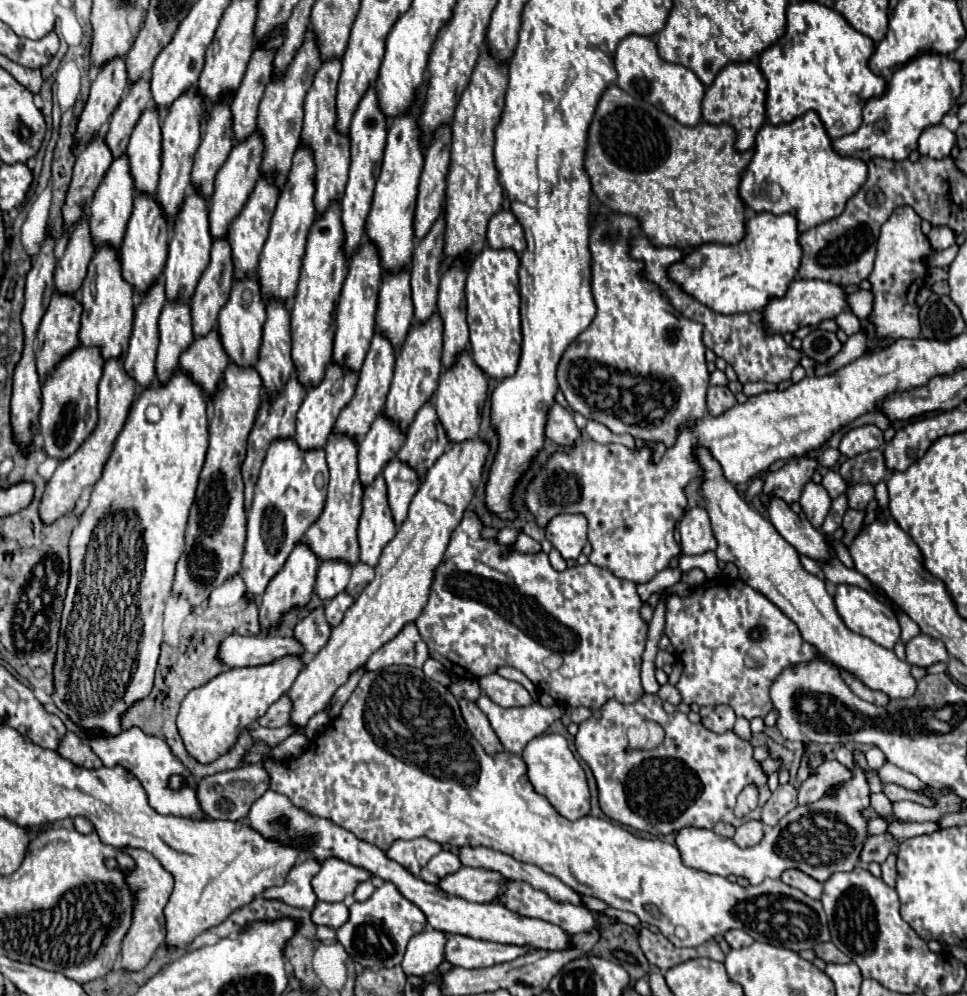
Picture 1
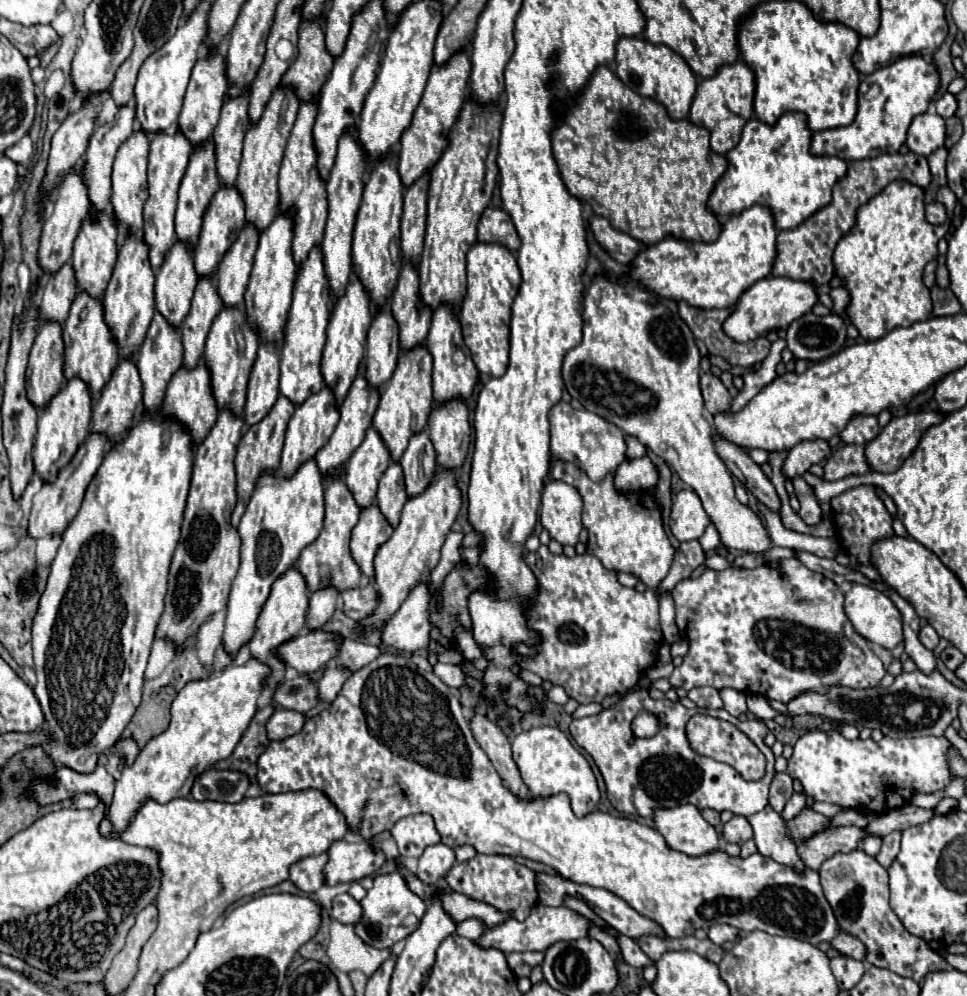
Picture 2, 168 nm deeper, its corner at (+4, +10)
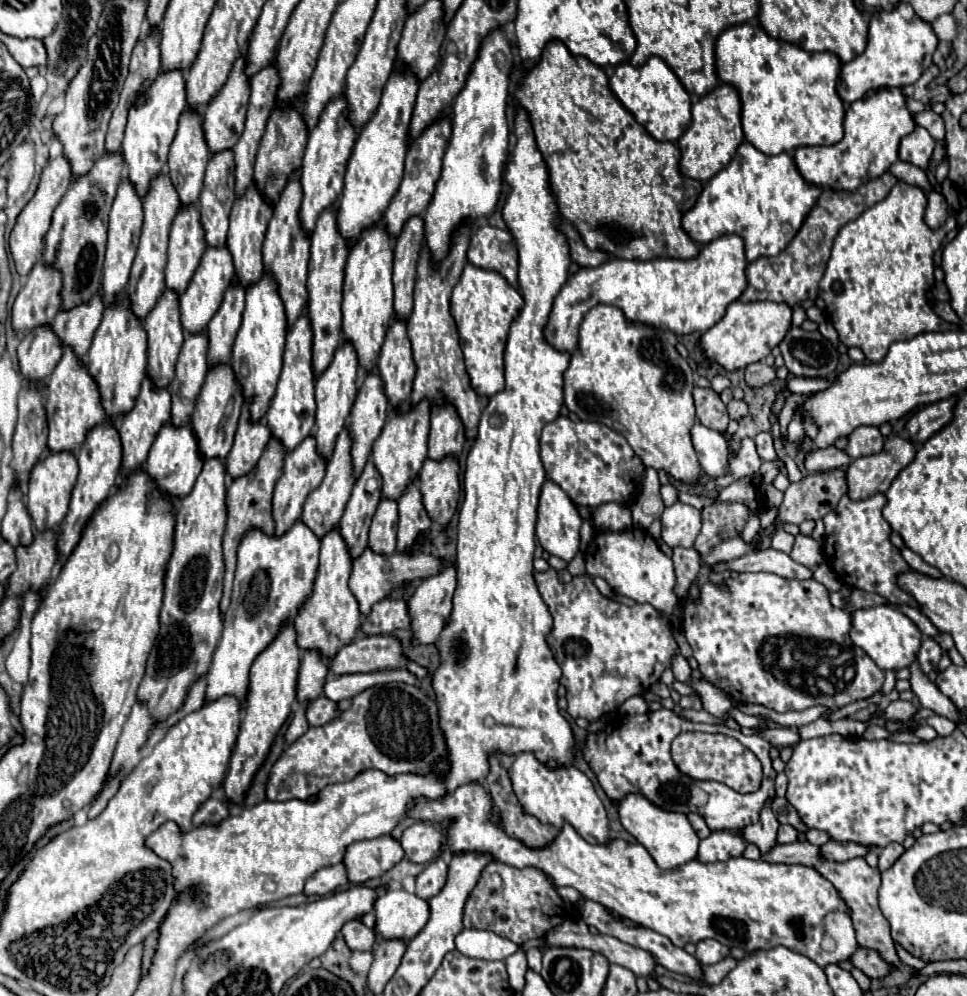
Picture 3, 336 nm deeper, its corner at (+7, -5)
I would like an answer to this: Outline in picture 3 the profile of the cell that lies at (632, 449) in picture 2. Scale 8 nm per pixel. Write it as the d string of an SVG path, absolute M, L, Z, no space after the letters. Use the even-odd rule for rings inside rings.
M647 469L645 471L645 479L643 479L643 493L639 495L639 499L633 505L633 525L641 527L641 529L649 529L649 525L661 517L665 505L661 501L659 495L659 477L655 469Z

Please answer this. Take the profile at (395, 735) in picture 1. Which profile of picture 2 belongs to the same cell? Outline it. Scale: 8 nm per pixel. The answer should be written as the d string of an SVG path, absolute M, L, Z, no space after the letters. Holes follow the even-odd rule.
M382 652L374 662L370 662L368 666L352 672L352 676L344 682L340 694L336 696L336 700L330 704L330 708L322 710L318 716L306 720L304 728L300 734L296 736L290 736L286 740L280 740L280 742L270 742L268 748L260 754L258 758L258 774L256 774L256 780L262 788L264 794L284 794L284 792L300 792L300 790L308 790L308 788L314 788L314 790L320 790L324 796L330 798L330 802L344 814L346 822L348 822L348 828L362 836L364 840L370 840L374 836L378 836L380 832L384 830L390 830L400 818L404 816L410 816L410 814L430 814L436 822L436 830L440 832L442 836L442 842L450 848L456 848L456 846L462 846L462 844L470 844L476 848L476 852L480 854L506 854L506 856L522 856L522 858L528 858L528 860L534 860L534 862L542 862L550 868L554 868L560 876L572 880L572 882L578 882L578 884L588 884L588 886L594 886L594 888L604 888L616 896L620 896L622 900L626 900L636 912L640 912L642 916L658 922L664 932L670 936L670 938L684 938L684 936L690 936L694 930L698 928L704 928L708 930L708 926L712 924L732 924L740 930L746 930L746 932L752 932L752 930L762 930L766 934L772 934L772 936L792 936L792 938L798 938L798 940L804 940L804 942L810 942L810 944L818 944L818 942L830 942L832 936L838 934L836 930L836 918L834 918L834 912L828 904L828 900L824 898L822 894L822 888L820 888L820 882L818 882L818 872L814 870L808 870L804 876L796 876L796 872L792 872L792 868L784 868L782 864L776 864L774 860L768 860L764 856L760 856L758 852L748 856L748 858L730 858L728 854L724 854L722 850L720 852L712 852L712 856L700 856L700 860L696 858L690 858L690 856L684 856L682 852L676 852L672 850L666 840L662 838L662 834L650 826L644 826L644 824L638 824L636 820L630 820L630 818L620 818L620 816L610 816L606 812L600 812L600 810L594 810L582 818L578 818L570 804L568 804L568 796L566 794L554 794L554 796L534 796L532 800L522 800L520 796L516 796L514 792L510 792L502 778L498 776L498 772L494 770L492 762L488 760L486 752L478 746L478 742L474 740L472 736L472 730L470 730L470 724L468 720L464 718L462 714L462 706L458 702L458 698L450 692L450 688L436 678L436 686L430 686L430 682L420 676L418 672L418 666L414 662L410 662L410 658L406 656L396 656L396 654L390 654L390 652Z

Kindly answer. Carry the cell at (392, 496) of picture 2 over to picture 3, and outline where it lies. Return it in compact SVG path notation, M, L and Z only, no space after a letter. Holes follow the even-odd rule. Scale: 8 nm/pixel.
M381 499L369 529L369 549L379 555L393 555L397 541L397 503Z

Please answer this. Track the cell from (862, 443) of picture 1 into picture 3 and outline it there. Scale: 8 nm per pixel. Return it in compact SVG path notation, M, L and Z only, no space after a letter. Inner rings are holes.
M861 425L849 435L849 445L847 445L847 455L851 459L863 457L863 455L873 455L883 449L883 435L879 427L873 425Z

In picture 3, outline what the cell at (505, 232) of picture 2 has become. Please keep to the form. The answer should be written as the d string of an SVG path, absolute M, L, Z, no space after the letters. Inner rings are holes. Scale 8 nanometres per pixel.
M481 225L471 235L467 259L475 267L497 271L509 281L509 285L519 289L517 243L509 231L493 227L493 225Z

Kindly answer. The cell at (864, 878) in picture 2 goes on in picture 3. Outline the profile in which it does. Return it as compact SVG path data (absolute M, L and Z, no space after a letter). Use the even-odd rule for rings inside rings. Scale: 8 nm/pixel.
M855 857L849 859L845 863L837 863L837 861L819 861L815 865L815 869L833 883L833 887L839 891L839 895L845 899L847 907L851 909L851 917L853 917L853 927L857 931L857 943L859 947L873 947L875 951L881 951L881 955L885 955L885 959L889 959L889 963L893 963L895 967L901 967L903 963L899 961L895 947L893 947L893 939L889 933L889 923L883 917L879 903L877 903L877 891L881 885L881 877L879 871L869 867L865 863L863 857Z

